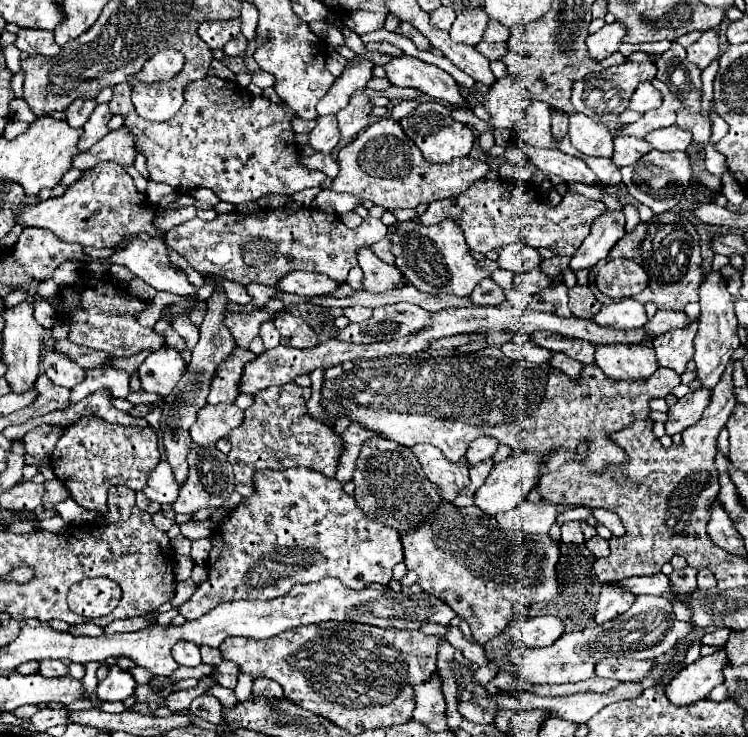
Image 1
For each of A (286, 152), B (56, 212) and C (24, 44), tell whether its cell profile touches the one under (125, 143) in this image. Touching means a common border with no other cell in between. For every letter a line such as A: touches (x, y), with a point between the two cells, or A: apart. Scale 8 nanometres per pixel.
A: touches (131, 135)
B: touches (102, 162)
C: apart

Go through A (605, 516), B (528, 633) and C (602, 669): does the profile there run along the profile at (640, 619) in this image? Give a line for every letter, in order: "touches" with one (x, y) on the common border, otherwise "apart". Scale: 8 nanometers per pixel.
A: apart
B: touches (541, 646)
C: touches (623, 657)

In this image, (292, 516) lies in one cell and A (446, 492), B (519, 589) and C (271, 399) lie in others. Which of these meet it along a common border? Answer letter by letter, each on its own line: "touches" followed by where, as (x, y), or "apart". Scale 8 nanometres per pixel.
A: apart
B: touches (401, 546)
C: touches (285, 469)

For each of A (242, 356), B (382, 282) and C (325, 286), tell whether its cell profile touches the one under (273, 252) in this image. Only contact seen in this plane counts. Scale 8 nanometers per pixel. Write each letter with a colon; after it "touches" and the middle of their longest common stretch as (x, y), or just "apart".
A: apart
B: touches (358, 253)
C: touches (310, 271)

